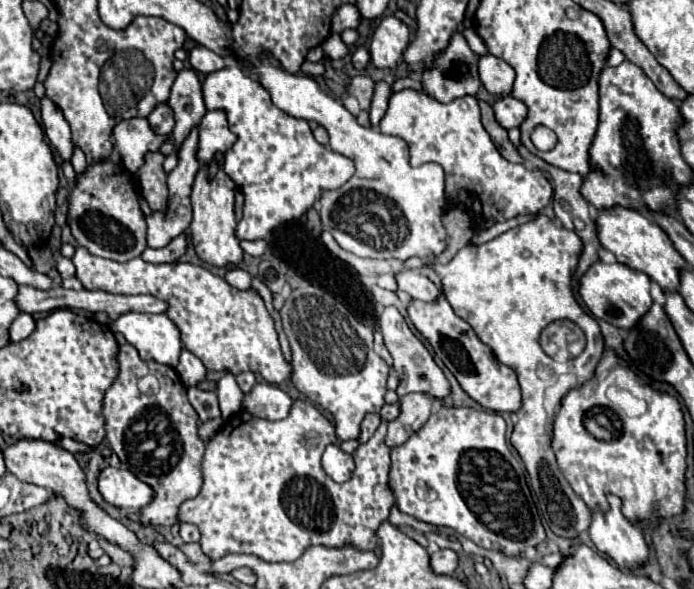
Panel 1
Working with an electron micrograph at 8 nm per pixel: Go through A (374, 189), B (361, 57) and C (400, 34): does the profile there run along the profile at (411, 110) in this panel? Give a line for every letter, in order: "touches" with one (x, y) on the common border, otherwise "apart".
A: touches (419, 165)
B: apart
C: apart

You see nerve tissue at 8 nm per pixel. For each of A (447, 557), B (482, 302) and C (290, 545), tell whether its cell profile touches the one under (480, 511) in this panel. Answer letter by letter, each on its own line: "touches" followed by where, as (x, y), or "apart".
A: apart
B: touches (524, 467)
C: touches (392, 490)

